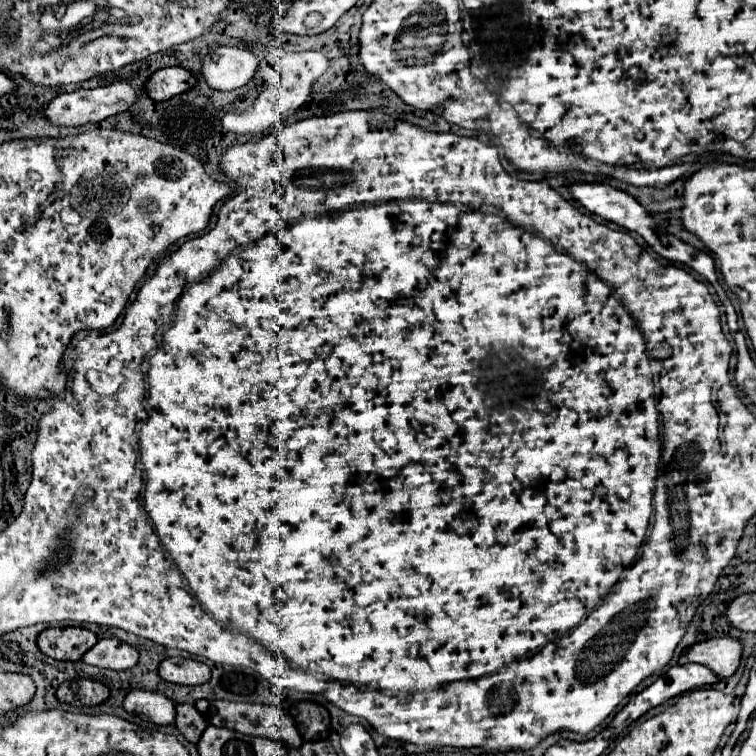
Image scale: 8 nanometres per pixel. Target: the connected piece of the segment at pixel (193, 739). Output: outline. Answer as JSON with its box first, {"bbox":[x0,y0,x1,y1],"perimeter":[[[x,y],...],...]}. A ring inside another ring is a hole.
{"bbox":[176,705,208,743],"perimeter":[[[176,705],[176,727],[178,731],[190,741],[190,743],[198,743],[204,729],[208,727],[206,719],[202,717],[202,713],[198,713],[198,709],[194,705]]]}

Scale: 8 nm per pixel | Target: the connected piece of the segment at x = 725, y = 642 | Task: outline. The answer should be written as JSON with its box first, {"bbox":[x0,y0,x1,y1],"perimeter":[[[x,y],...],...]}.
{"bbox":[680,637,742,679],"perimeter":[[[720,637],[720,639],[708,639],[702,643],[692,645],[692,651],[684,657],[680,657],[680,663],[700,663],[714,673],[718,673],[720,679],[726,679],[734,675],[734,671],[740,665],[740,655],[742,655],[742,645],[740,641],[732,637]]]}

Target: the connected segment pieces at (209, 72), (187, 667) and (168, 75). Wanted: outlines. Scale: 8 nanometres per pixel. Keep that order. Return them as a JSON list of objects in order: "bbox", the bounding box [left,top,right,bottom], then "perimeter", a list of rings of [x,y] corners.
[{"bbox":[202,47,258,91],"perimeter":[[[218,47],[204,59],[202,73],[212,89],[232,91],[244,87],[256,73],[258,59],[242,47]]]},{"bbox":[160,657,210,685],"perimeter":[[[170,657],[160,663],[160,677],[178,685],[202,685],[210,681],[210,667],[190,657]]]},{"bbox":[146,67,196,101],"perimeter":[[[164,67],[158,69],[146,83],[146,91],[154,101],[166,101],[180,95],[196,85],[192,71],[184,67]]]}]

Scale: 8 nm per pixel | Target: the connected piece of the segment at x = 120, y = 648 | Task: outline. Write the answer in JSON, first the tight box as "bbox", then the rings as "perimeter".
{"bbox":[82,637,140,671],"perimeter":[[[108,637],[108,639],[100,639],[82,659],[94,667],[120,671],[120,669],[134,667],[140,659],[140,653],[132,645],[122,643],[114,637]]]}

